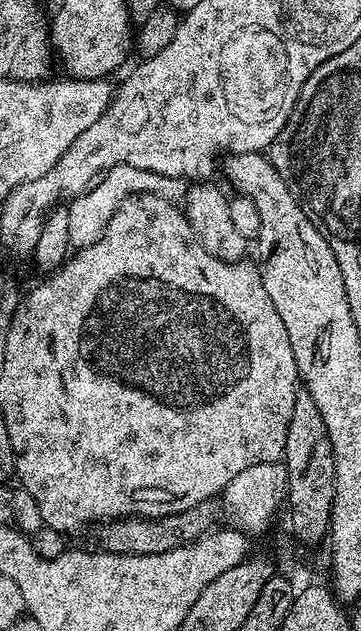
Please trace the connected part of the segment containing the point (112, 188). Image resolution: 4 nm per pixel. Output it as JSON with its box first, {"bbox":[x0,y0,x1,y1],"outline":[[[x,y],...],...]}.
{"bbox":[68,165,188,250],"outline":[[[117,165],[108,170],[103,177],[93,185],[85,197],[76,197],[68,205],[68,239],[75,250],[90,247],[104,235],[108,227],[108,219],[116,215],[120,203],[134,193],[155,193],[158,197],[178,199],[185,194],[188,188],[185,180],[176,177],[156,175],[152,171],[144,171],[140,167]]]}

